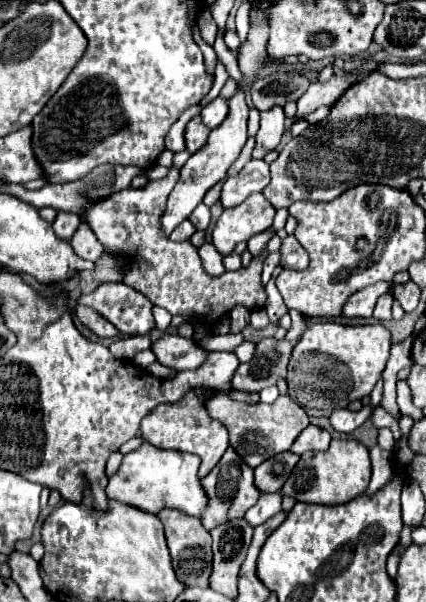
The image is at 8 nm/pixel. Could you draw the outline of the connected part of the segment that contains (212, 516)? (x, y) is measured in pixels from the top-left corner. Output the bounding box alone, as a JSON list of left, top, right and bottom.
[201,446,261,530]

